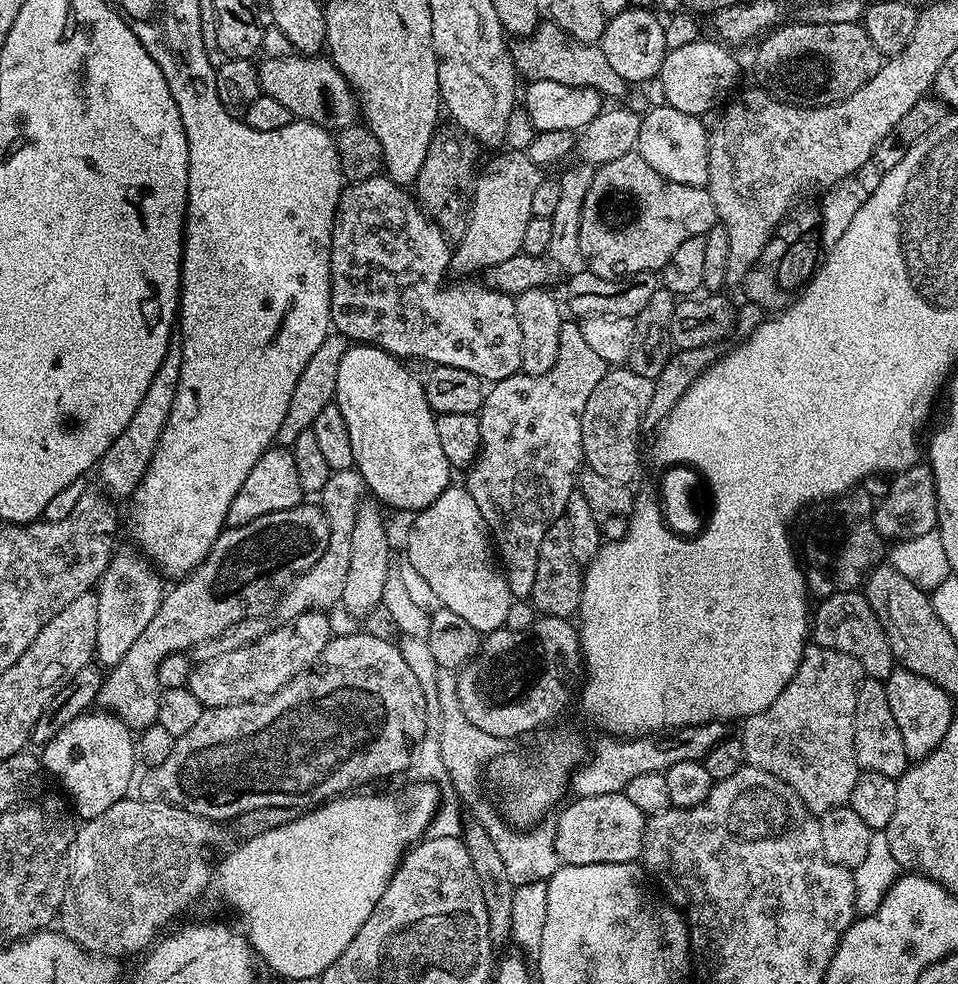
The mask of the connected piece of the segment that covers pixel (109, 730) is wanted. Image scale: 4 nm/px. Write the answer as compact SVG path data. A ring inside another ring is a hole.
M107 710L84 711L68 725L62 726L56 736L43 746L42 767L53 781L60 780L59 787L66 796L68 791L67 799L75 815L80 815L81 821L93 820L98 818L98 814L110 810L114 802L129 795L128 783L132 780L132 771L138 768L133 733L128 725Z

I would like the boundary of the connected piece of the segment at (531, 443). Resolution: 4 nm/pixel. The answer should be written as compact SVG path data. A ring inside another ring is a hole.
M565 319L561 323L560 333L558 334L558 358L554 362L554 366L550 366L550 370L546 370L546 374L541 376L517 374L505 380L497 380L487 389L484 404L480 407L478 413L480 417L480 454L476 457L476 463L467 469L466 476L468 476L468 481L466 481L466 487L470 498L474 498L474 502L478 502L478 510L484 519L484 527L490 533L495 555L502 565L502 571L505 580L508 581L510 594L515 599L528 600L531 597L534 590L534 573L538 570L538 546L542 546L542 537L545 536L546 530L550 530L550 526L554 521L563 517L566 502L577 487L584 459L584 451L582 450L582 410L586 410L586 401L590 399L590 394L594 394L594 386L598 386L598 382L602 382L605 371L604 360L586 342L579 323L575 319L573 321Z

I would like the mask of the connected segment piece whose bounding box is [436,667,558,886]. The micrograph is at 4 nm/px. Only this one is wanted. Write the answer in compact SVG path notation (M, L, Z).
M439 667L437 670L436 688L438 688L439 710L436 718L440 722L436 737L439 740L439 755L447 772L449 785L452 784L460 795L468 798L471 808L469 817L488 833L512 884L522 886L527 883L546 882L558 867L556 851L553 850L558 814L548 813L537 825L532 826L530 832L523 832L508 824L497 809L495 811L490 808L486 799L477 798L480 776L482 780L488 764L507 753L508 744L507 741L478 729L478 726L466 717L458 702L456 677L457 673L453 669Z

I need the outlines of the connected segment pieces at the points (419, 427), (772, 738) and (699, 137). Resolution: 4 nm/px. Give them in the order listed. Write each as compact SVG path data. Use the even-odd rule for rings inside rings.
M352 346L341 360L334 402L346 418L350 430L350 450L354 450L352 463L363 478L367 491L372 492L381 505L401 508L415 514L430 506L453 483L454 469L442 451L438 439L437 413L428 405L421 377L411 372L407 363L380 348Z
M809 643L800 659L794 678L758 714L743 721L744 758L751 767L760 768L772 776L777 776L786 786L790 786L798 798L813 814L823 814L831 808L845 807L854 790L854 782L862 771L854 754L854 706L858 702L858 686L865 679L864 667L858 658L830 650L826 646Z
M665 104L651 107L641 119L637 153L650 167L670 181L682 185L707 185L709 178L708 130L698 116Z

